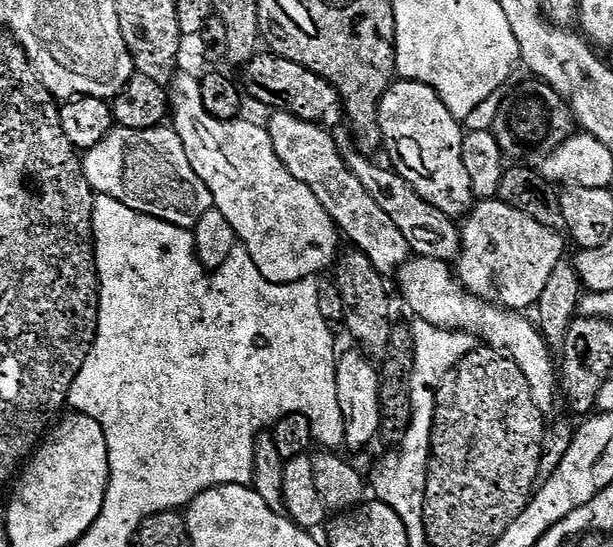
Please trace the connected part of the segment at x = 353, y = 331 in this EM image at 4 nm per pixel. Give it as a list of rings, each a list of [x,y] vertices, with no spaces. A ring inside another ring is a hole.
[[[349,248],[337,258],[335,263],[335,279],[340,292],[343,296],[343,308],[345,309],[345,318],[343,321],[344,328],[349,329],[349,334],[354,338],[356,345],[360,347],[364,353],[368,354],[374,360],[381,360],[389,348],[391,334],[395,327],[394,320],[389,319],[389,290],[385,287],[387,282],[386,275],[379,273],[375,268],[375,264],[371,264],[371,260],[364,252],[356,248]]]

